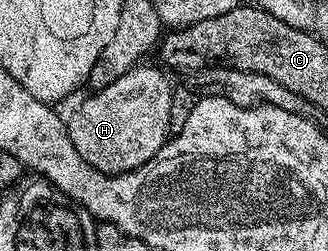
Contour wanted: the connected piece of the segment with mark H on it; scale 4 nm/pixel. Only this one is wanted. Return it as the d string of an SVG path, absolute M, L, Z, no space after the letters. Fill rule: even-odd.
M141 63L130 72L121 73L118 79L114 79L114 83L110 83L110 87L97 89L88 95L92 97L86 98L73 111L72 118L67 118L70 143L74 143L78 155L82 155L82 159L90 167L109 175L130 173L152 160L152 156L169 140L170 95L174 85L173 82L168 82L169 74L163 68L160 69L151 69L147 63Z

